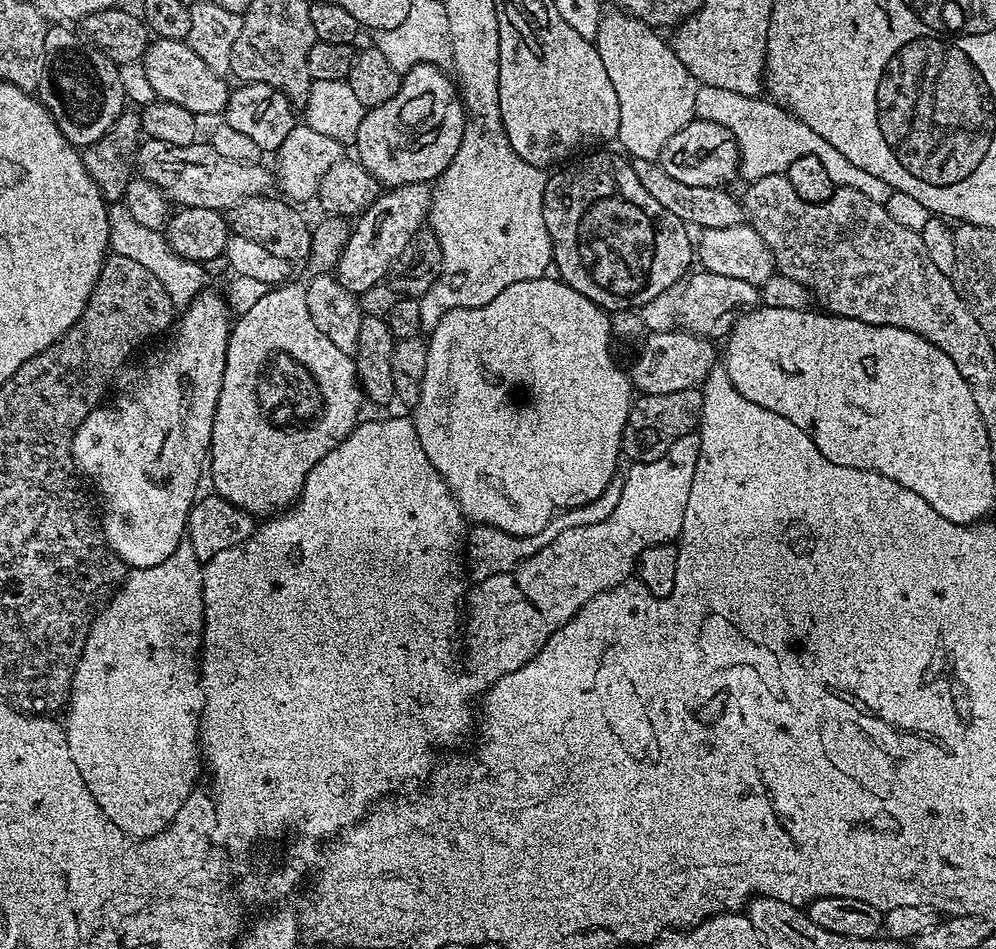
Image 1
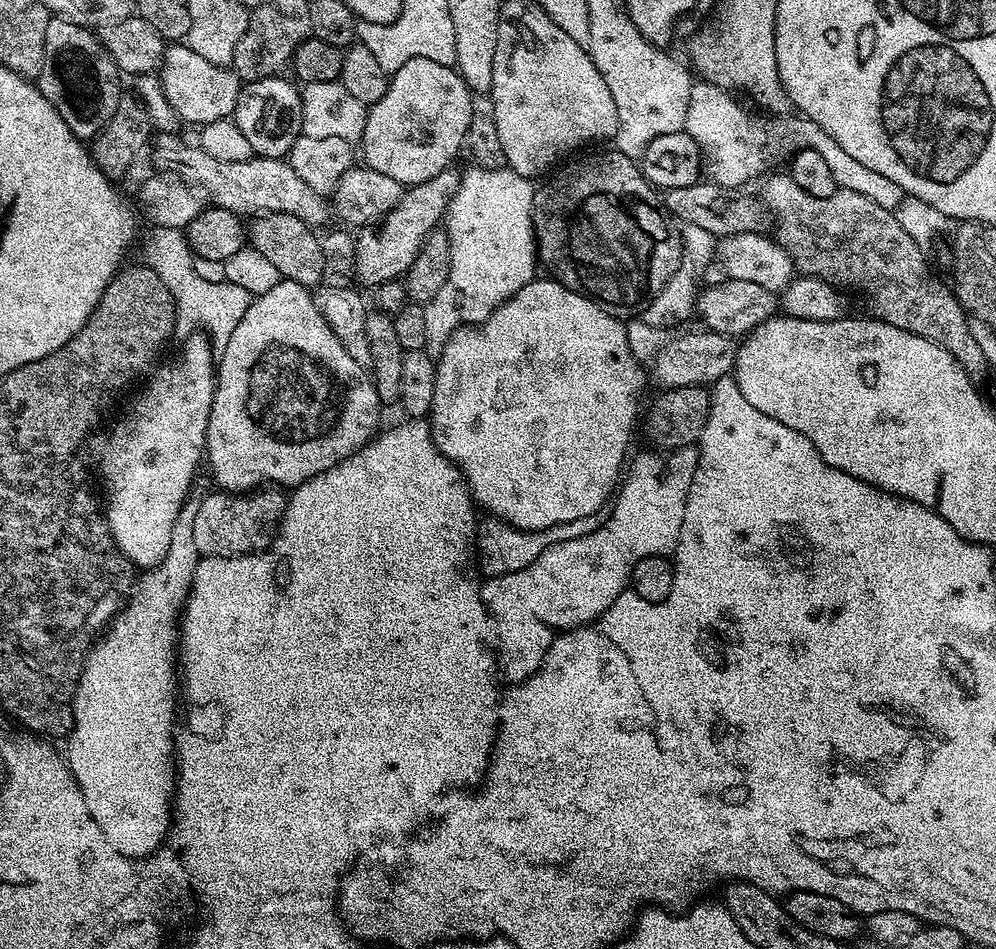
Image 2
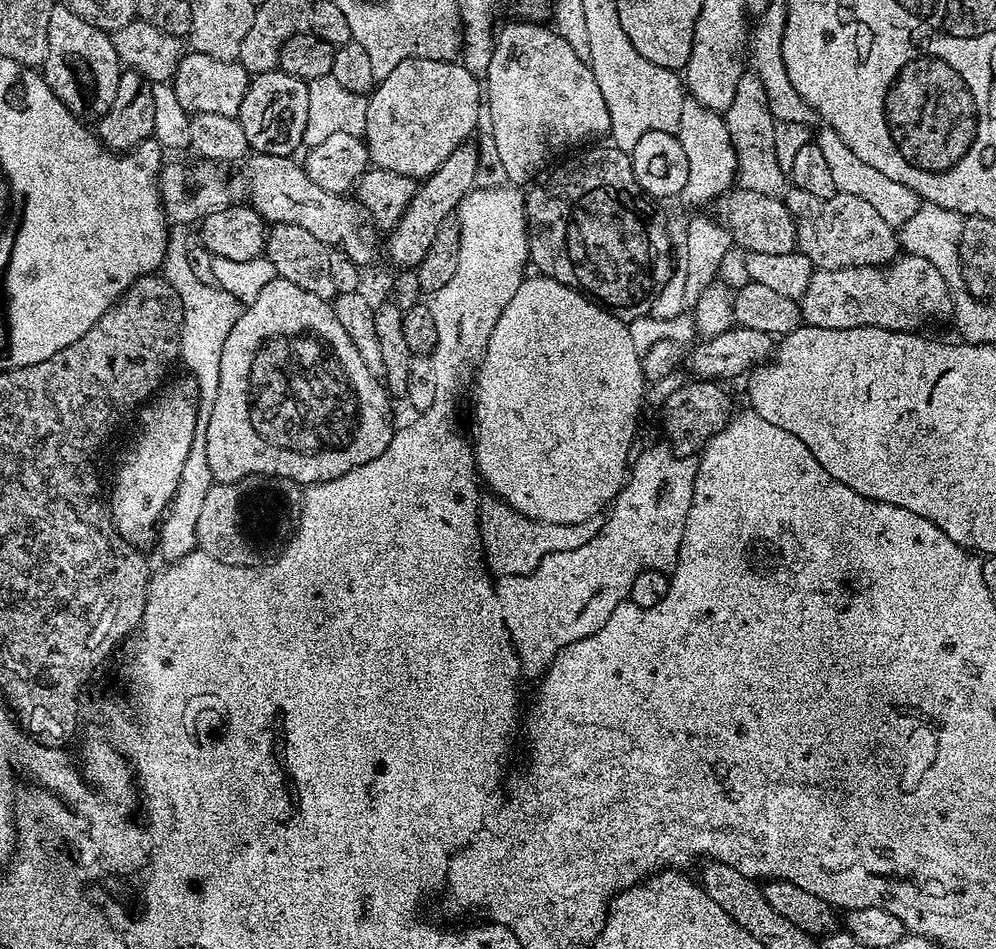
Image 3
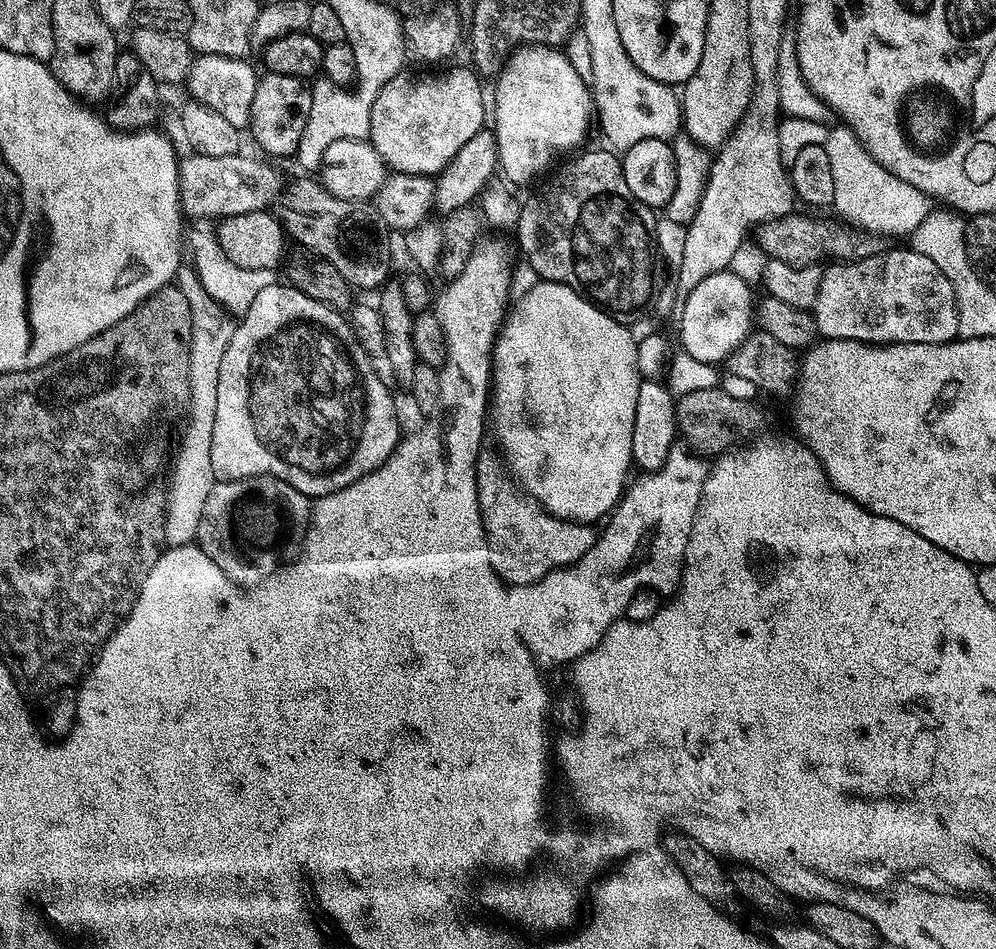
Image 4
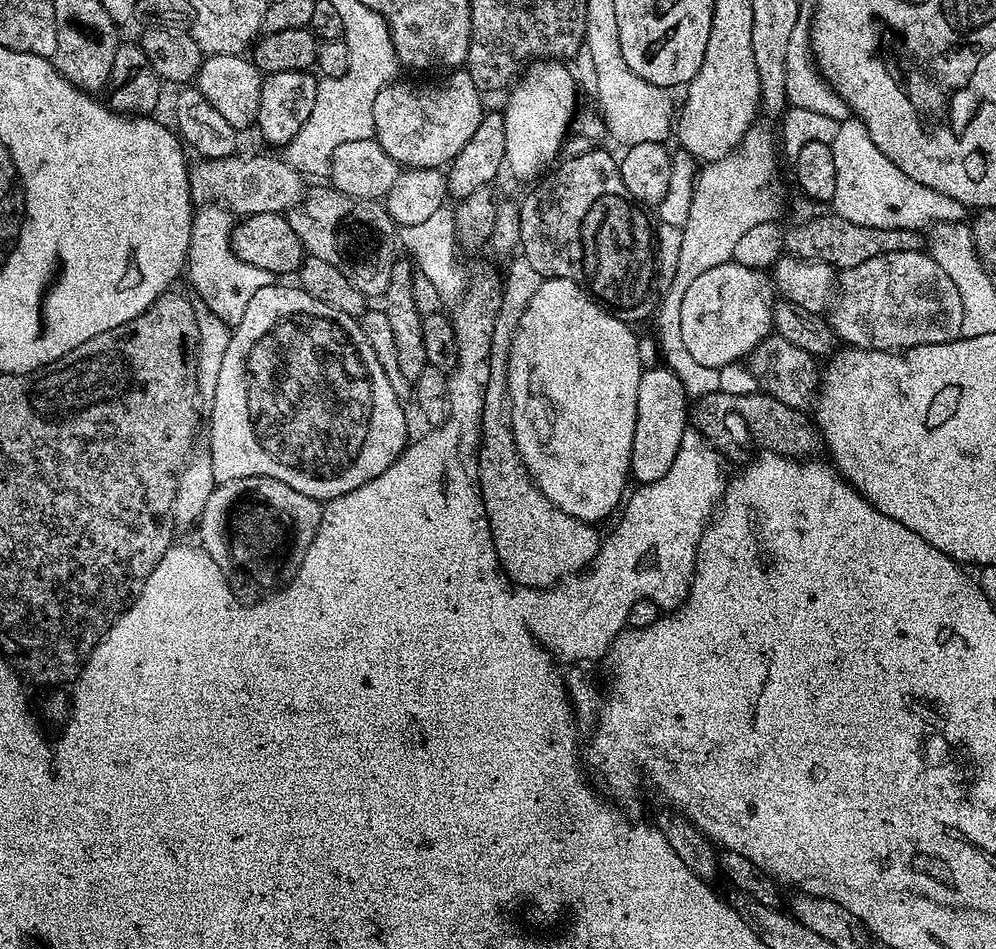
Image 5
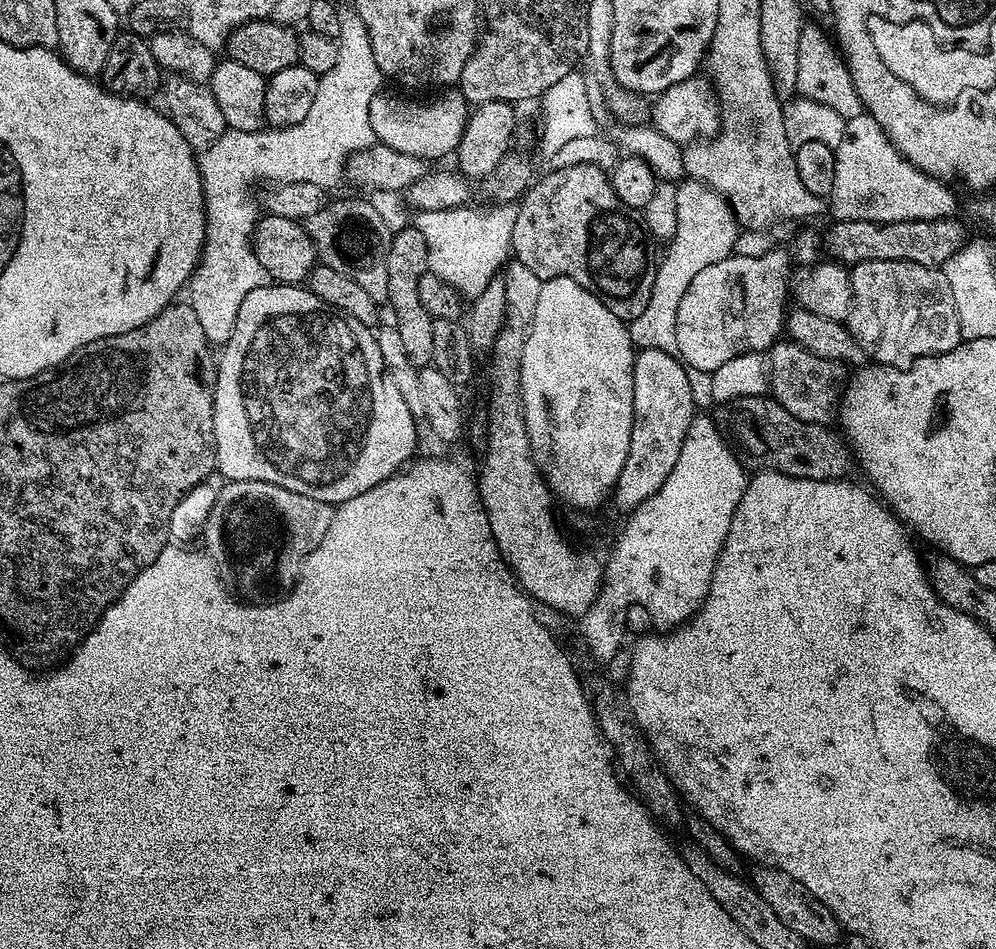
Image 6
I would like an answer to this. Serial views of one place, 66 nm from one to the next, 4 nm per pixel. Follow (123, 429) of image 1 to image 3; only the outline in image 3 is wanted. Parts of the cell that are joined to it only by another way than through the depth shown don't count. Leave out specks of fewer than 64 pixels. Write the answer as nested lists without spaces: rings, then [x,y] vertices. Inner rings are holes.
[[[182,374],[182,376],[178,377],[177,380],[175,380],[175,378],[169,379],[167,383],[161,387],[160,391],[157,392],[155,396],[151,397],[151,399],[149,399],[147,403],[145,403],[143,407],[139,409],[138,417],[140,416],[140,433],[137,434],[136,441],[134,441],[132,444],[132,449],[125,454],[124,461],[121,462],[120,469],[118,469],[116,472],[116,485],[114,485],[112,488],[112,500],[110,496],[112,525],[116,527],[116,533],[119,534],[123,540],[130,542],[138,549],[147,549],[147,544],[155,538],[156,523],[158,523],[159,520],[161,523],[162,517],[165,515],[165,513],[167,513],[168,505],[172,503],[174,494],[178,490],[178,478],[182,478],[182,466],[186,462],[186,457],[190,454],[190,446],[194,442],[195,423],[198,422],[198,408],[199,391],[196,389],[196,383],[190,375]]]

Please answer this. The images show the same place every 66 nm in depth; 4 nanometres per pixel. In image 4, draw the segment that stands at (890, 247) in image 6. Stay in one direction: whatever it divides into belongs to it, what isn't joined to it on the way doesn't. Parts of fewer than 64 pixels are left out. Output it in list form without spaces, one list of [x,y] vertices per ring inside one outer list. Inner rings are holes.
[[[782,216],[776,220],[767,220],[759,225],[754,232],[754,241],[758,247],[765,253],[768,260],[781,260],[790,266],[804,268],[807,264],[819,265],[823,262],[847,262],[849,260],[865,260],[871,256],[877,255],[881,251],[881,237],[876,234],[865,235],[866,238],[860,238],[858,235],[836,225],[830,224],[826,220],[815,220],[812,216]]]

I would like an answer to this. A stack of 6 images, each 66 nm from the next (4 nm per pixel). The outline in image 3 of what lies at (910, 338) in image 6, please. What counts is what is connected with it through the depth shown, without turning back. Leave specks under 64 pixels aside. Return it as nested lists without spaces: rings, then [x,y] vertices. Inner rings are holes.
[[[907,254],[897,255],[890,264],[879,268],[843,268],[842,270],[815,269],[799,298],[800,318],[804,324],[829,328],[830,330],[850,330],[851,328],[881,328],[895,332],[916,332],[928,319],[940,320],[952,315],[952,295],[946,286],[946,278],[938,274],[934,262]]]

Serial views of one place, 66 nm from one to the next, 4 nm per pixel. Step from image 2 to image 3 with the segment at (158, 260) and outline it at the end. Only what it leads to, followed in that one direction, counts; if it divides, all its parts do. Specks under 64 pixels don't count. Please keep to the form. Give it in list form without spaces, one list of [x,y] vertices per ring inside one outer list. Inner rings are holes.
[[[178,223],[171,225],[168,233],[167,252],[162,265],[162,275],[174,287],[178,298],[182,301],[181,361],[186,364],[187,368],[185,369],[195,381],[196,389],[199,391],[198,422],[195,423],[194,440],[206,440],[210,413],[218,396],[222,349],[226,344],[227,335],[234,328],[244,306],[228,291],[210,282],[206,284],[196,274],[188,254],[188,232],[190,232],[189,225]]]

